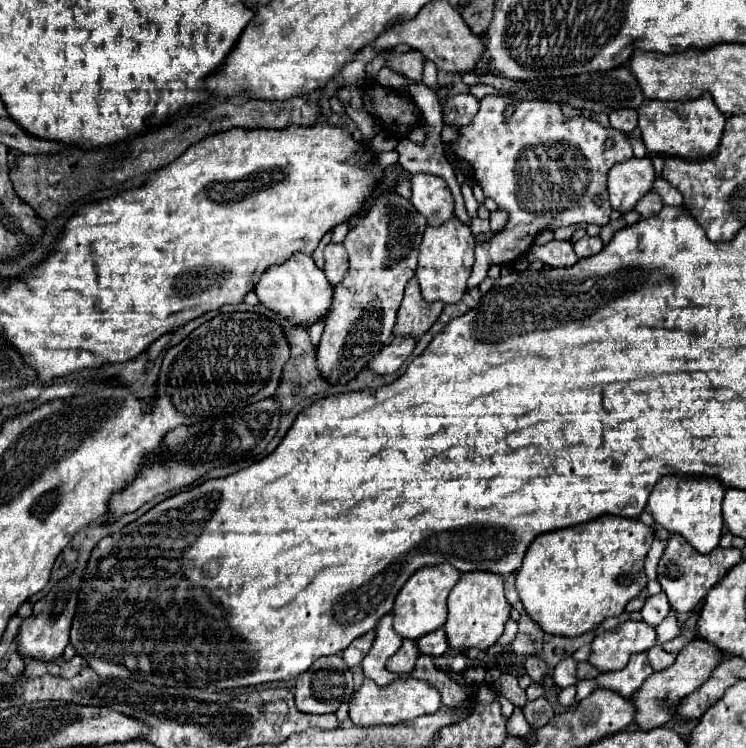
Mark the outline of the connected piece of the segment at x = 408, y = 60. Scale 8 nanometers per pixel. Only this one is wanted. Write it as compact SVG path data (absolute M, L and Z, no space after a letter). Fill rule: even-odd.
M408 51L402 55L396 55L388 61L388 65L394 71L400 71L402 75L406 75L412 81L422 81L422 69L424 69L424 57L420 51Z

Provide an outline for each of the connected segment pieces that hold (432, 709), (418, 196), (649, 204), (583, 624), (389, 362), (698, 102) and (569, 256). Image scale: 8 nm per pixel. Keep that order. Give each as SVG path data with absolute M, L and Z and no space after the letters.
M398 677L390 685L380 687L372 679L364 679L362 687L354 693L350 701L350 719L356 725L394 725L394 723L416 719L420 715L436 713L440 705L442 705L440 691L428 681L420 681L414 677L406 677L406 679Z
M414 173L412 179L412 205L426 217L428 225L442 225L454 215L454 199L442 177L430 173Z
M646 193L642 199L640 199L640 203L636 203L636 207L634 207L634 211L640 215L640 217L650 217L650 215L656 215L658 211L662 209L662 201L660 201L660 197L656 195L656 193Z
M600 515L588 523L538 535L530 543L524 555L524 563L516 573L516 589L526 613L542 627L542 631L564 637L582 635L600 625L606 617L620 615L626 603L638 597L640 589L646 585L642 569L644 557L650 551L652 541L652 527L644 525L640 519L626 519L614 515Z
M394 337L390 345L382 349L382 353L370 363L370 369L378 375L394 373L414 351L416 339L414 337Z
M702 95L692 101L650 101L642 103L636 109L638 113L638 129L642 131L642 141L650 153L662 155L678 155L688 161L706 159L718 149L722 127L726 117L718 111L710 95Z
M550 241L544 247L534 245L530 249L530 255L532 255L532 259L540 259L542 263L546 263L550 267L570 267L578 261L570 241Z

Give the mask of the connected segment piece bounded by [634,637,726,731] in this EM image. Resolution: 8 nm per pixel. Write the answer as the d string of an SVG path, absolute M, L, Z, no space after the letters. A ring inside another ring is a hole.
M696 637L694 641L690 641L690 643L678 653L676 661L674 661L670 667L652 673L650 679L646 679L646 683L644 683L644 685L640 687L640 691L634 695L634 705L636 705L636 709L638 709L638 713L636 713L636 723L640 725L640 729L642 729L642 731L650 731L650 729L654 729L654 727L664 725L664 723L670 719L670 715L668 715L666 705L660 707L658 701L664 699L664 701L668 701L668 703L674 703L674 701L686 697L686 695L690 695L694 689L698 689L698 687L710 677L712 669L714 669L724 657L726 657L726 655L720 653L712 643L708 643L708 641L700 639L700 637Z

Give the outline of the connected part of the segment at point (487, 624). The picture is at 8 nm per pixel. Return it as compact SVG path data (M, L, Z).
M462 573L460 581L448 595L448 621L444 625L450 647L462 651L466 647L488 649L498 641L504 631L504 623L510 619L510 603L504 597L504 577L496 573Z

